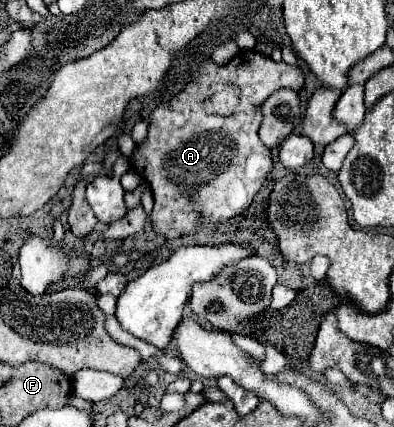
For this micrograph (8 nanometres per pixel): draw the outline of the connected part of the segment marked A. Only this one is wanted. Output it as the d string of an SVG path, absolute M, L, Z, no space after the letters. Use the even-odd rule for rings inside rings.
M239 49L227 65L205 59L183 91L153 109L147 139L135 145L135 159L131 159L131 163L133 171L143 173L151 187L155 199L151 221L159 235L177 239L195 233L201 223L221 223L251 205L255 193L273 169L271 151L257 135L263 99L279 87L301 91L303 83L305 77L299 67L291 67L283 61L277 63L255 49ZM229 79L241 87L239 113L231 117L205 113L203 101L213 95L219 81L225 83Z

